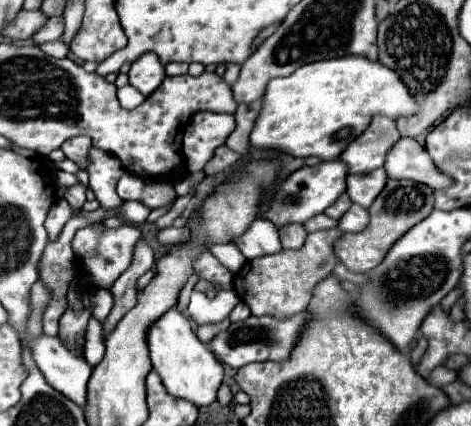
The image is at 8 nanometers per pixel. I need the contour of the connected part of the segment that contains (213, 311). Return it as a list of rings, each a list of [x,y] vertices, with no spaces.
[[[192,291],[188,317],[196,325],[220,323],[230,315],[230,311],[236,307],[238,301],[240,301],[240,297],[236,297],[234,291],[218,291],[218,295],[214,299],[208,299],[200,291]]]

